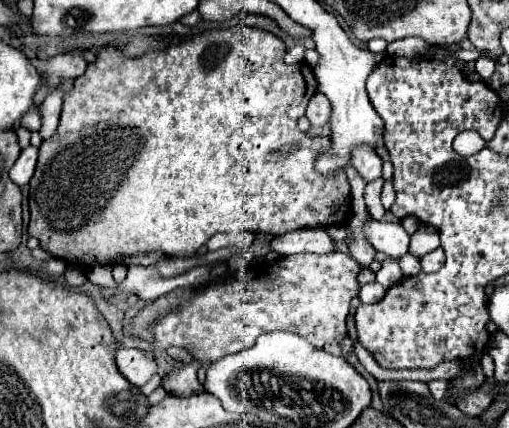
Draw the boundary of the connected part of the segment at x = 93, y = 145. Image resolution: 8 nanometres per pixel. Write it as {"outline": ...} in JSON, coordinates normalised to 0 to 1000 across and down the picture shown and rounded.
{"outline":[[[460,61],[444,70],[409,70],[365,93],[342,84],[338,103],[306,117],[291,117],[275,136],[251,136],[240,126],[236,107],[212,103],[196,107],[189,140],[173,150],[169,168],[145,187],[138,215],[130,215],[118,262],[118,290],[106,318],[79,336],[79,364],[71,383],[71,402],[59,421],[59,523],[55,547],[79,561],[79,575],[94,584],[102,598],[141,612],[165,640],[189,617],[212,617],[232,607],[244,593],[295,589],[314,584],[334,598],[377,598],[393,575],[409,565],[424,542],[527,542],[534,551],[562,547],[585,533],[640,533],[644,523],[680,519],[688,486],[680,486],[680,467],[688,453],[688,435],[680,416],[629,416],[613,397],[613,369],[621,369],[621,350],[644,341],[644,322],[637,318],[601,318],[585,304],[585,276],[597,266],[605,234],[621,220],[625,192],[617,182],[613,159],[601,145],[558,150],[558,98],[534,75],[491,65],[491,61]]]}

